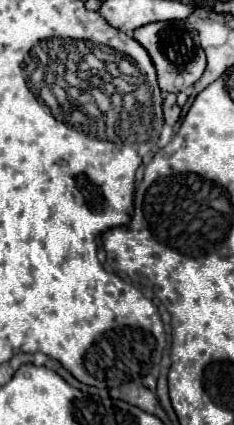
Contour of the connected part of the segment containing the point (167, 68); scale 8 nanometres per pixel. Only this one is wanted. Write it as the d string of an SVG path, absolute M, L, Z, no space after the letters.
M162 21L162 23L150 23L144 27L138 27L132 35L150 55L156 75L158 75L158 85L162 93L178 93L190 85L194 85L204 69L206 69L206 55L204 49L200 47L198 33L186 25L184 21Z

